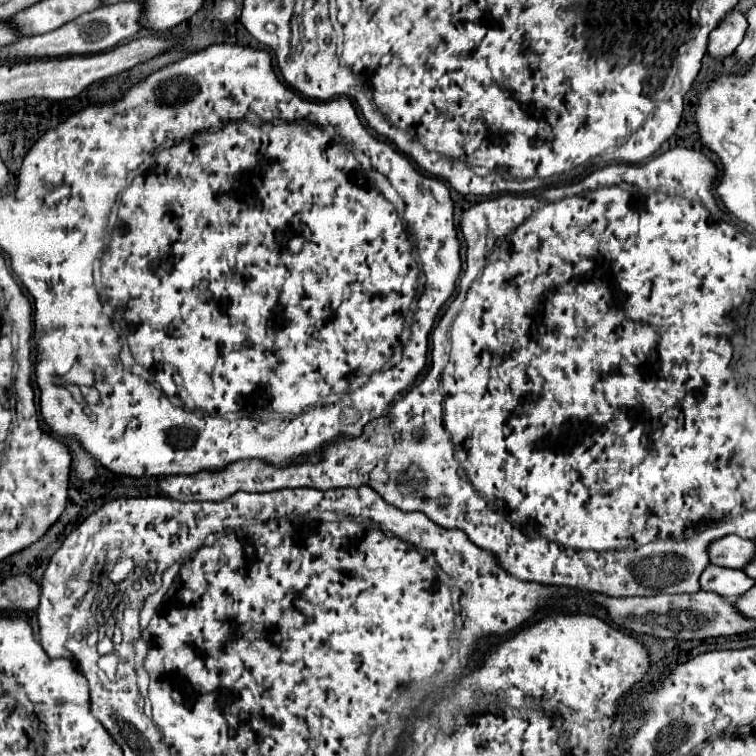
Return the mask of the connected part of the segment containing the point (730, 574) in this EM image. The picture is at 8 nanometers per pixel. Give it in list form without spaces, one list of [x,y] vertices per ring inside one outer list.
[[[709,565],[703,571],[699,583],[703,591],[713,591],[721,597],[739,597],[751,585],[755,585],[755,581],[751,581],[751,577],[747,577],[743,571],[717,567],[717,565]]]

